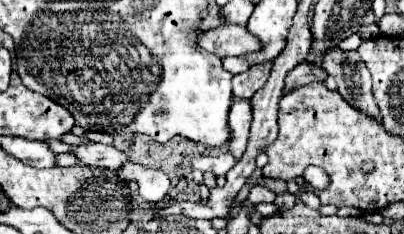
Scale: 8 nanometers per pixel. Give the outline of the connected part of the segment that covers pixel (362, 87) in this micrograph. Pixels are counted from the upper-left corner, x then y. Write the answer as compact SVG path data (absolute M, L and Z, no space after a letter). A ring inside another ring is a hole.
M332 48L326 52L322 68L334 76L338 84L338 94L356 110L370 118L380 118L380 110L372 96L372 80L370 72L360 62L358 52L342 52L340 48Z

